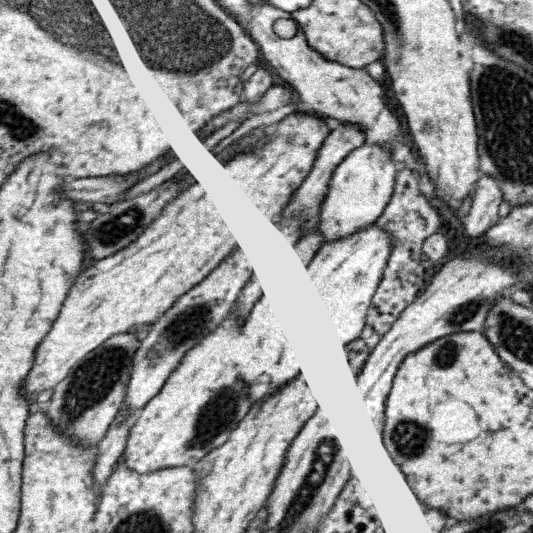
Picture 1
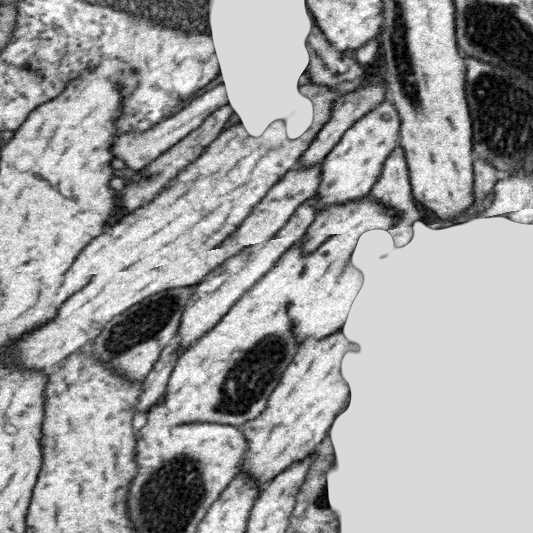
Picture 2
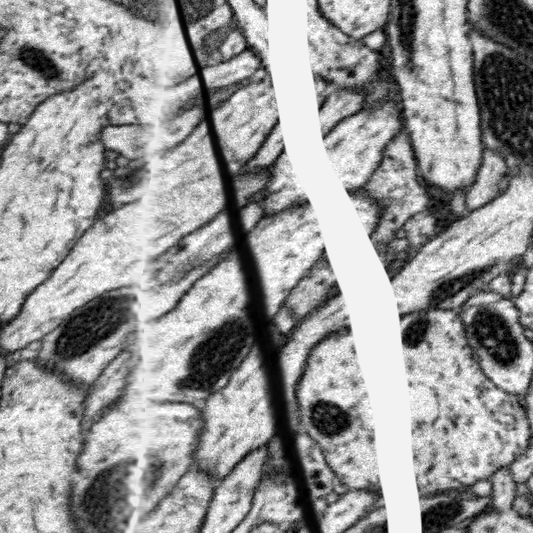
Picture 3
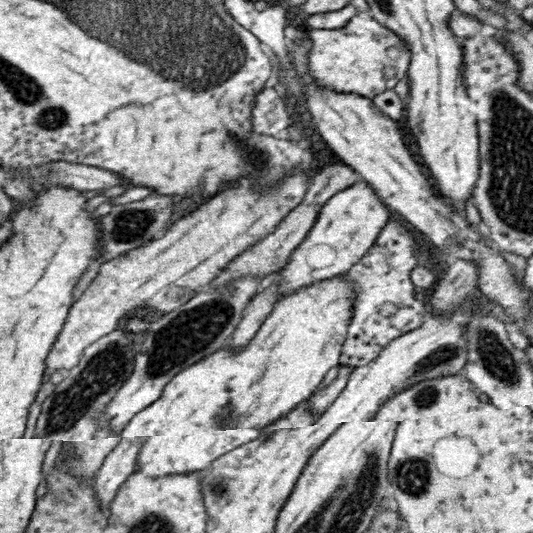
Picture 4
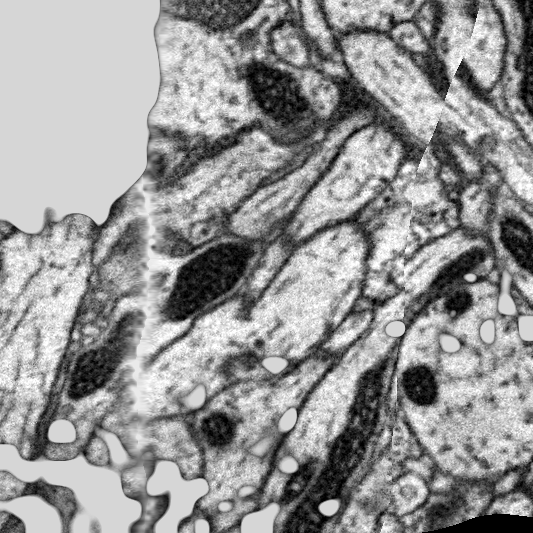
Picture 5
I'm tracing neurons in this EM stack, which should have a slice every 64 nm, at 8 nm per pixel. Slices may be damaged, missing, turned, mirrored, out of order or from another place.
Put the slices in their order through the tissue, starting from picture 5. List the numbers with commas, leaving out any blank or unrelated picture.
5, 4, 1, 3, 2

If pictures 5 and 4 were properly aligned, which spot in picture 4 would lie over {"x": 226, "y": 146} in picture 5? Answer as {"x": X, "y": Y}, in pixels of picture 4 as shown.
{"x": 203, "y": 211}

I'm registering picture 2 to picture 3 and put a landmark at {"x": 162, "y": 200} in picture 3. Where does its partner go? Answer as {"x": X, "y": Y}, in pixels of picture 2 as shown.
{"x": 174, "y": 223}

